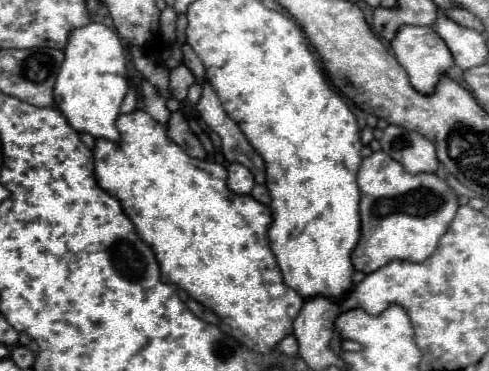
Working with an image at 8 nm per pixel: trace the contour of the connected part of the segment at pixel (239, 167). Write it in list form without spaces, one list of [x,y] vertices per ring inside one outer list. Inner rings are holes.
[[[229,164],[229,178],[227,186],[233,194],[251,194],[251,188],[255,186],[253,174],[243,164]]]

